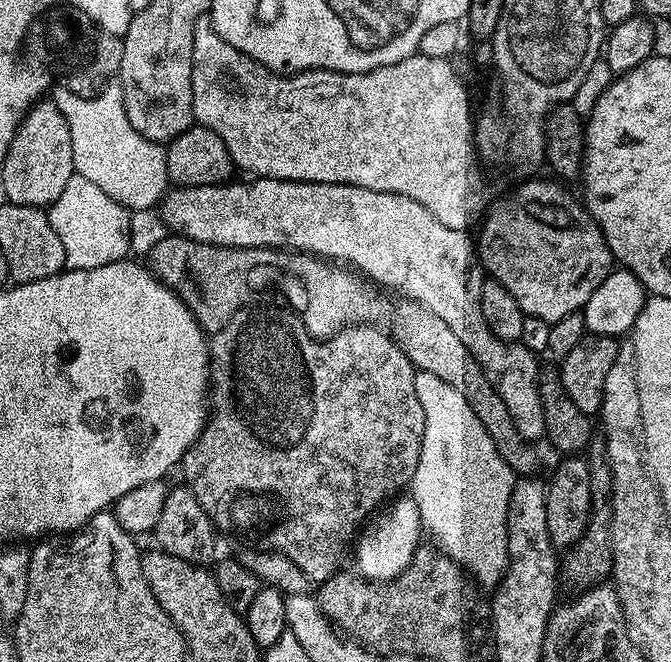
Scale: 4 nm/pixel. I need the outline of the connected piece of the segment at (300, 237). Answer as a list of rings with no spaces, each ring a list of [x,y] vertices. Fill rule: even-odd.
[[[252,178],[249,181],[249,184],[217,182],[193,188],[176,186],[161,199],[158,211],[175,235],[203,244],[220,244],[223,248],[282,248],[310,252],[332,262],[343,262],[365,277],[370,276],[368,278],[377,285],[386,284],[400,292],[401,297],[416,300],[430,310],[430,314],[442,318],[442,322],[458,334],[466,350],[474,354],[478,366],[482,366],[486,378],[494,390],[498,390],[498,398],[506,402],[506,410],[510,410],[510,418],[514,418],[514,426],[518,426],[525,440],[536,442],[544,436],[546,418],[542,418],[537,353],[519,342],[498,339],[490,326],[486,326],[480,301],[486,273],[477,255],[477,245],[472,236],[468,237],[467,231],[442,226],[442,222],[438,222],[426,206],[402,194],[359,188],[353,184],[309,184],[299,180],[267,178]]]

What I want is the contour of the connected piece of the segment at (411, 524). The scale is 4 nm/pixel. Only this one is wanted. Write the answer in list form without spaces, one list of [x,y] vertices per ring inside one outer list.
[[[404,494],[393,499],[387,507],[377,511],[363,525],[362,531],[354,544],[354,556],[356,552],[355,571],[365,580],[373,582],[395,580],[396,577],[402,575],[408,569],[410,562],[416,557],[422,544],[420,534],[422,536],[420,511],[413,502],[411,495]]]

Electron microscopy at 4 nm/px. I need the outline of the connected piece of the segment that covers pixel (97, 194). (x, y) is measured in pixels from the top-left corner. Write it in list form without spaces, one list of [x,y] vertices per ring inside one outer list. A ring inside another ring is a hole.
[[[73,174],[70,182],[66,182],[62,194],[47,209],[50,226],[54,226],[54,234],[58,234],[58,239],[62,242],[64,251],[64,266],[68,270],[94,270],[98,266],[113,264],[125,259],[132,252],[130,246],[130,218],[132,212],[123,208],[106,190],[94,186],[94,182]]]

